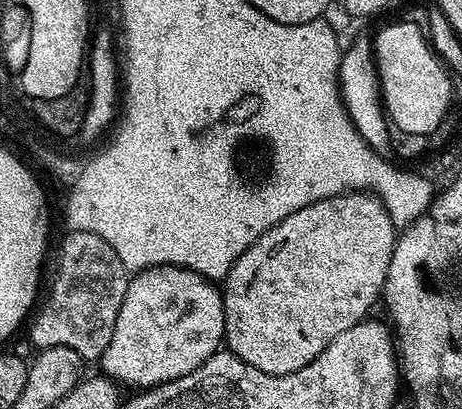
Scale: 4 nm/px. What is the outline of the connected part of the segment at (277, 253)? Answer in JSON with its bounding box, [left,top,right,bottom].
[221,191,397,375]

